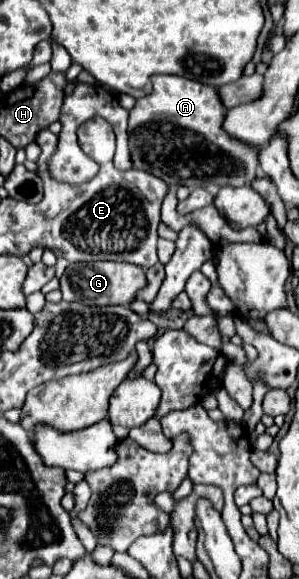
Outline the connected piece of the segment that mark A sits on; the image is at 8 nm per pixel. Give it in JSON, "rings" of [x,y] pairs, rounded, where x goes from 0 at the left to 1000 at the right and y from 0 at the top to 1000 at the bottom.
{"rings":[[[508,130],[508,161],[435,192],[435,261],[455,292],[482,292],[562,320],[682,323],[836,320],[856,309],[863,257],[769,237],[742,223],[749,181],[716,150],[595,130]]]}

